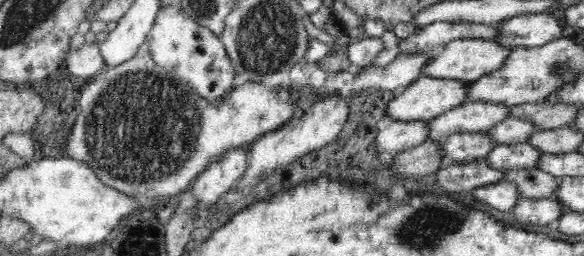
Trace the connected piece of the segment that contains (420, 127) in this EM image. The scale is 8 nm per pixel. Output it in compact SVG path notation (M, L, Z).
M382 119L376 127L376 153L386 151L396 155L408 148L418 147L430 138L430 120Z

